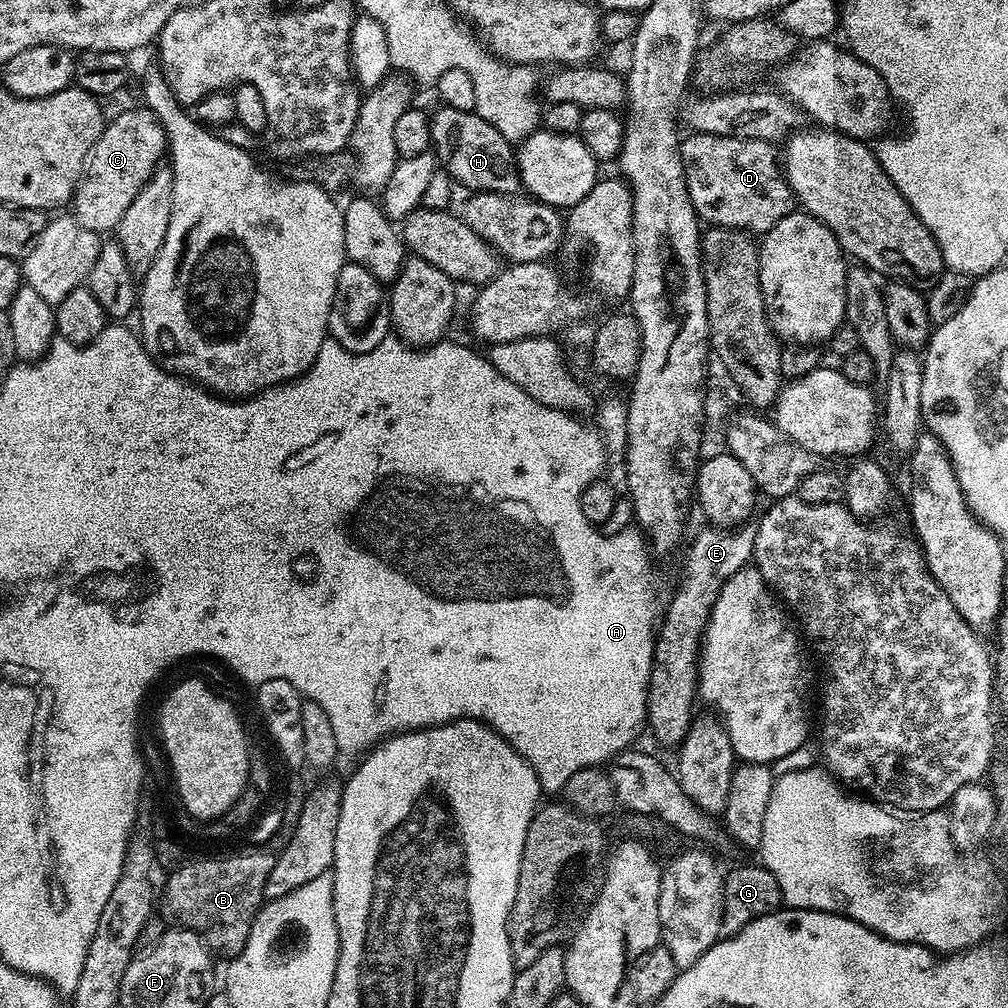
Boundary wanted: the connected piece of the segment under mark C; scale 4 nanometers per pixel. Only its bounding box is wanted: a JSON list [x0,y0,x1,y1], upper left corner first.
[70,107,167,234]

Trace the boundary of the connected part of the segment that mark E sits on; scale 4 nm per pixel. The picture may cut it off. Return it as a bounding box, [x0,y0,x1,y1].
[646,526,756,748]

